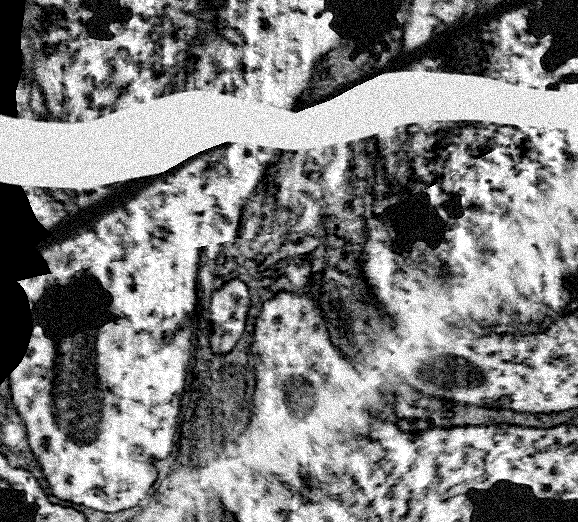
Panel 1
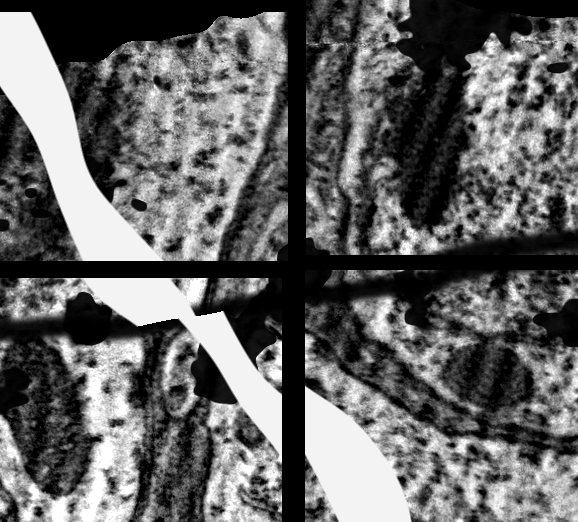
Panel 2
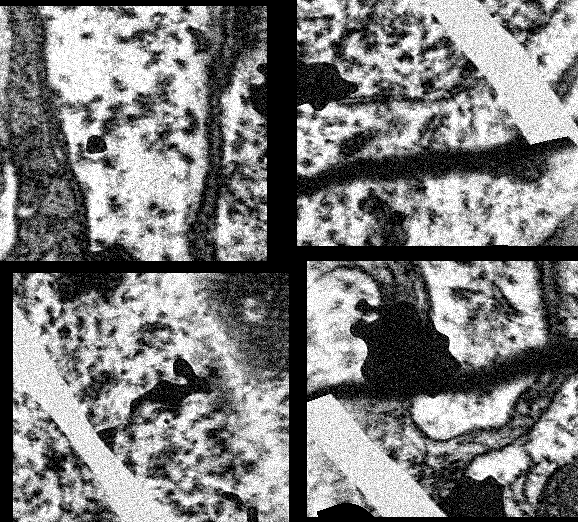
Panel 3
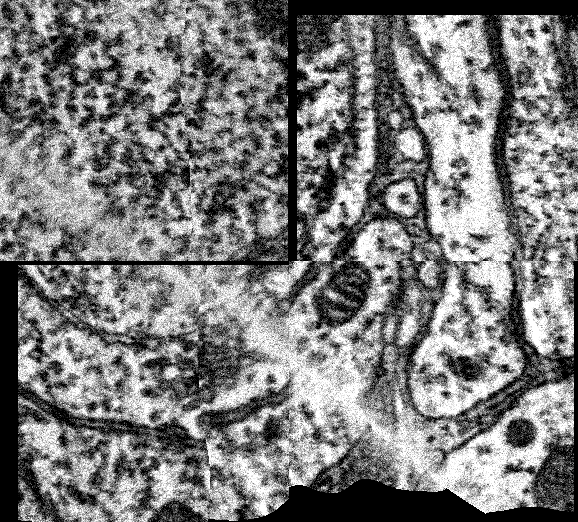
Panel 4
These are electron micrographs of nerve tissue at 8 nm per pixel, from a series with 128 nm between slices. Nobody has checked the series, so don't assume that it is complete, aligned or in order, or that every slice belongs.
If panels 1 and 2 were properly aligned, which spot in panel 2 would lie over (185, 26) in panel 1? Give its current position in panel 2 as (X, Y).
(131, 156)

